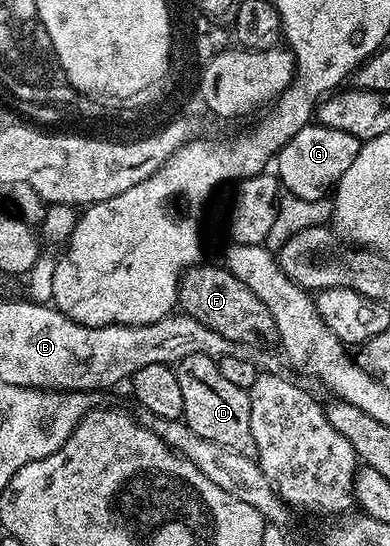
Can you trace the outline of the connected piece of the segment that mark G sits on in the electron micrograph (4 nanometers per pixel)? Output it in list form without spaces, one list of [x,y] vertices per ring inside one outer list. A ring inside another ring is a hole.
[[[311,123],[296,131],[288,143],[284,143],[276,158],[276,176],[281,188],[289,196],[308,199],[309,201],[323,200],[337,185],[338,181],[352,167],[352,159],[360,151],[362,142],[356,135],[348,135],[348,131],[336,131],[336,127],[324,127]]]

